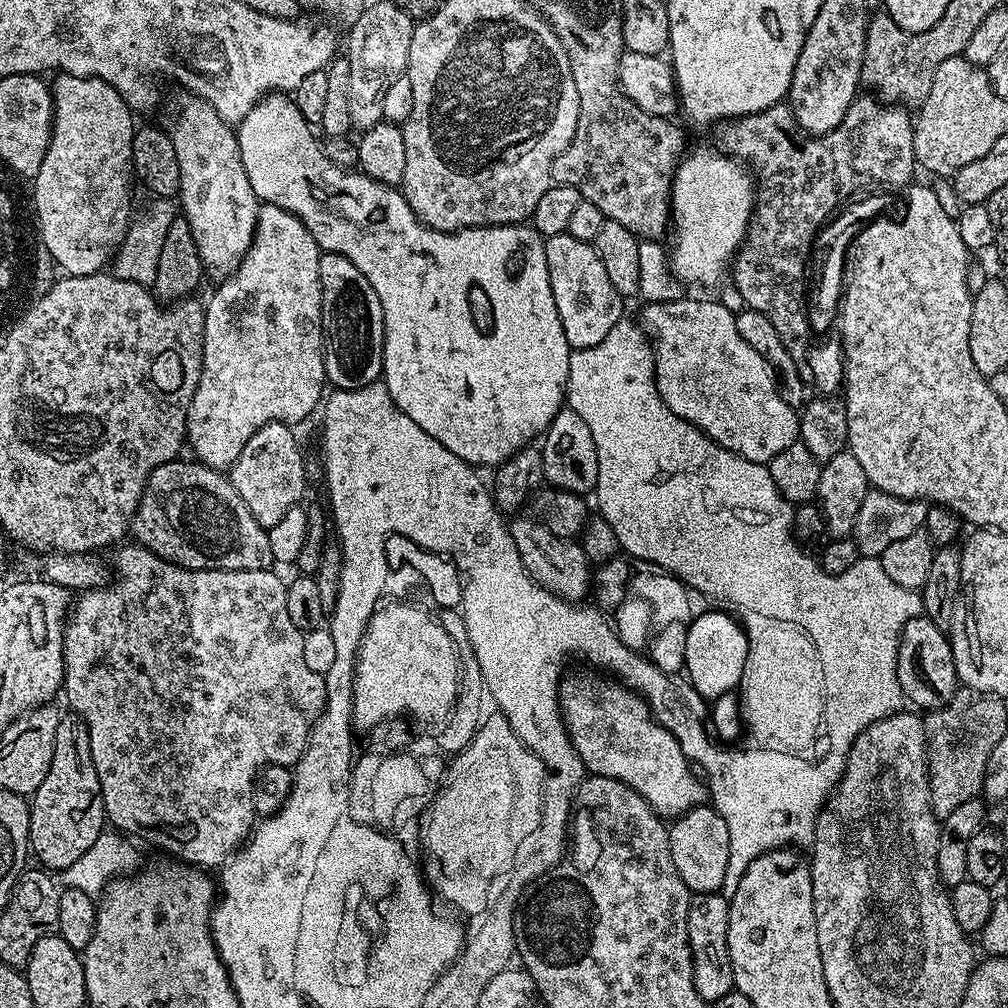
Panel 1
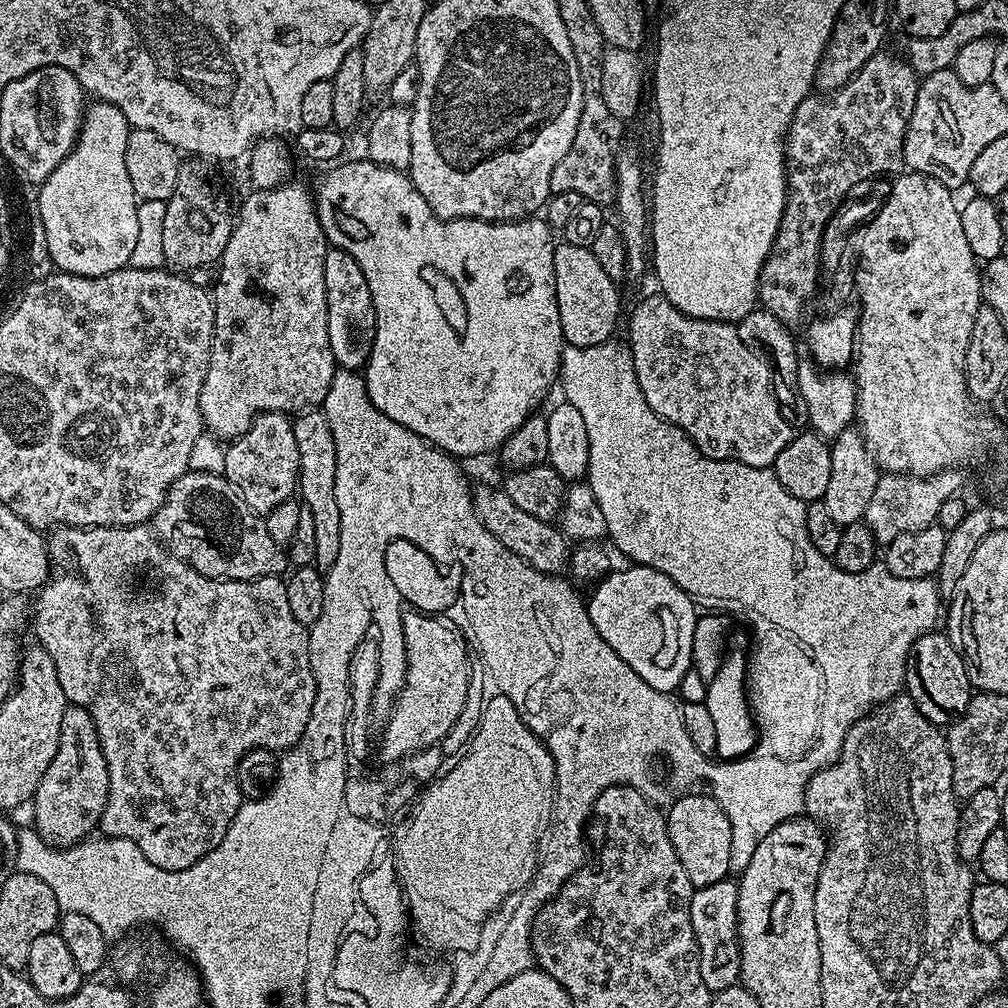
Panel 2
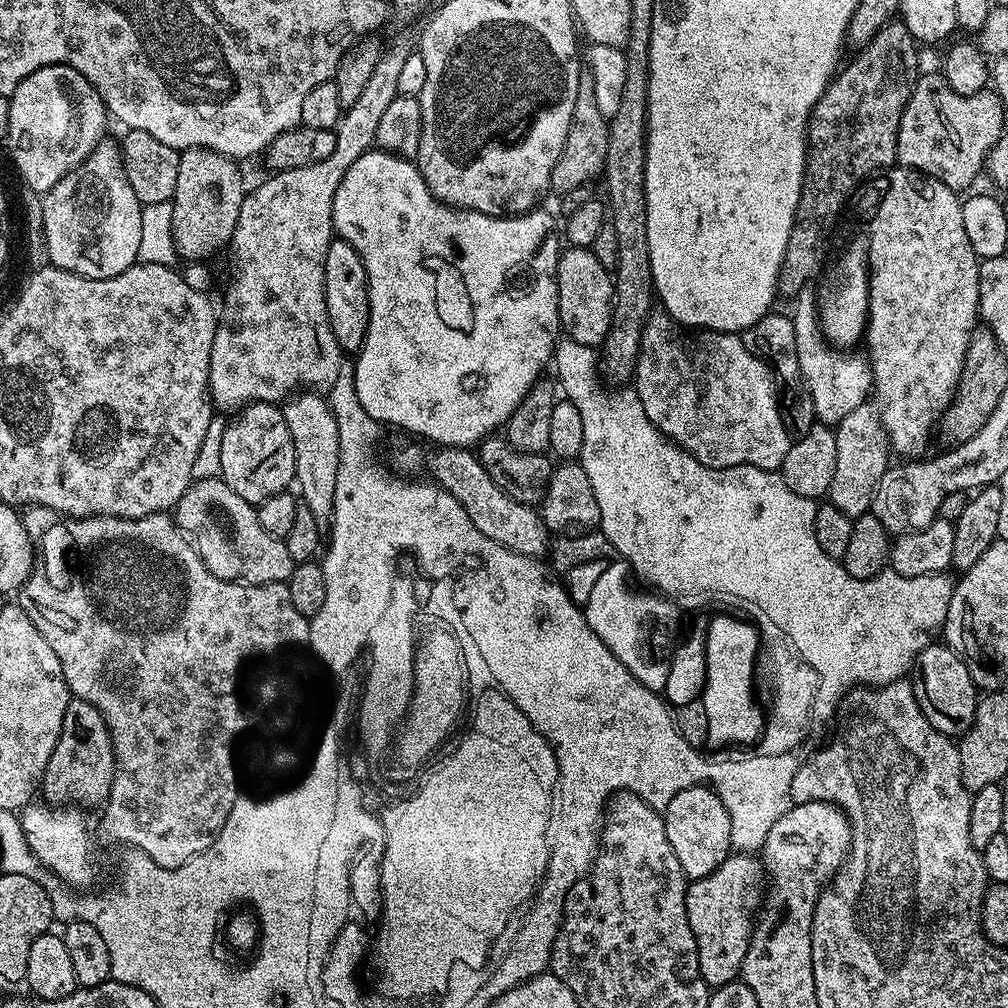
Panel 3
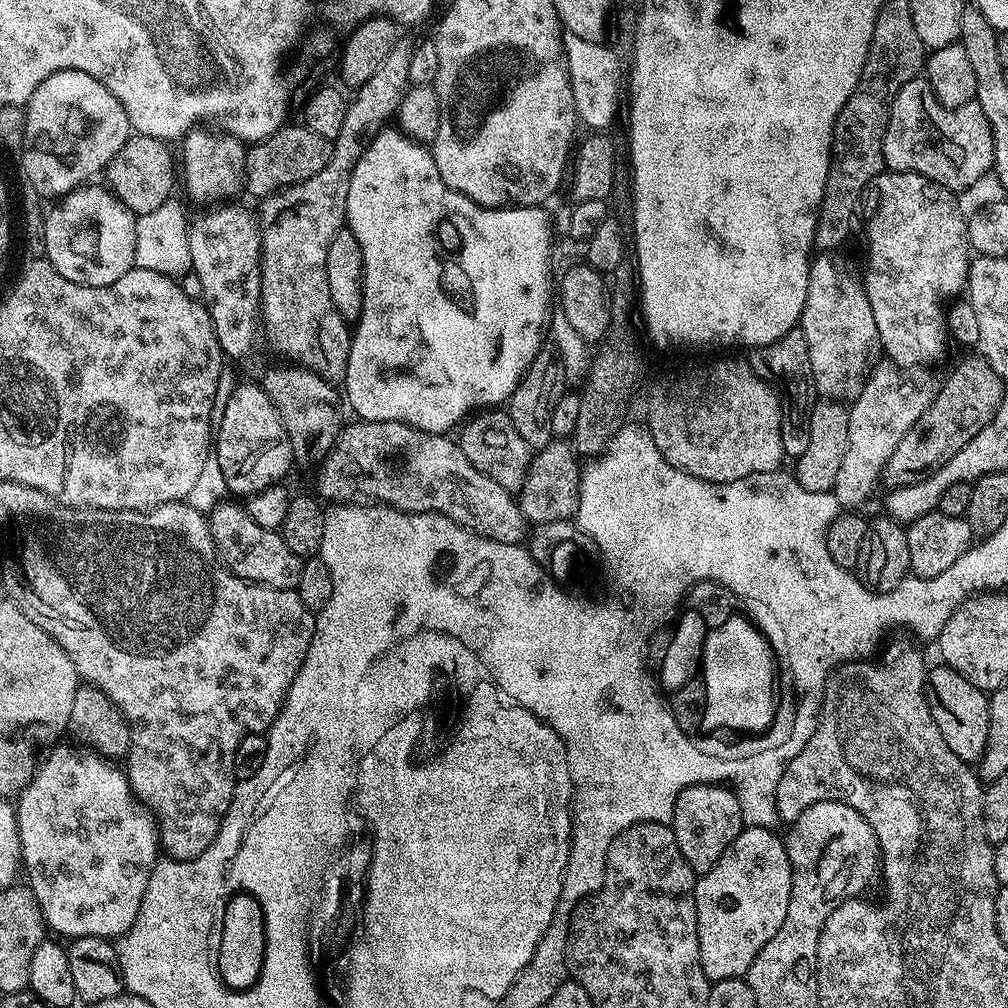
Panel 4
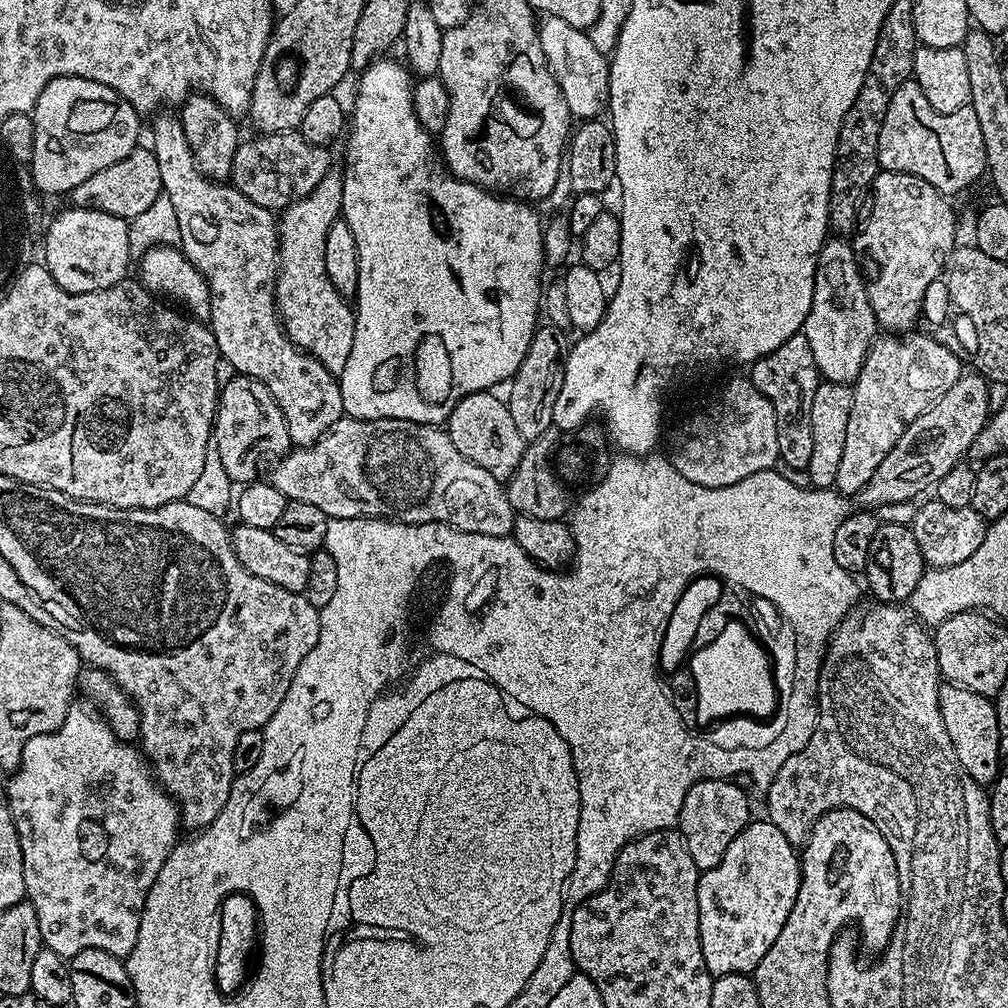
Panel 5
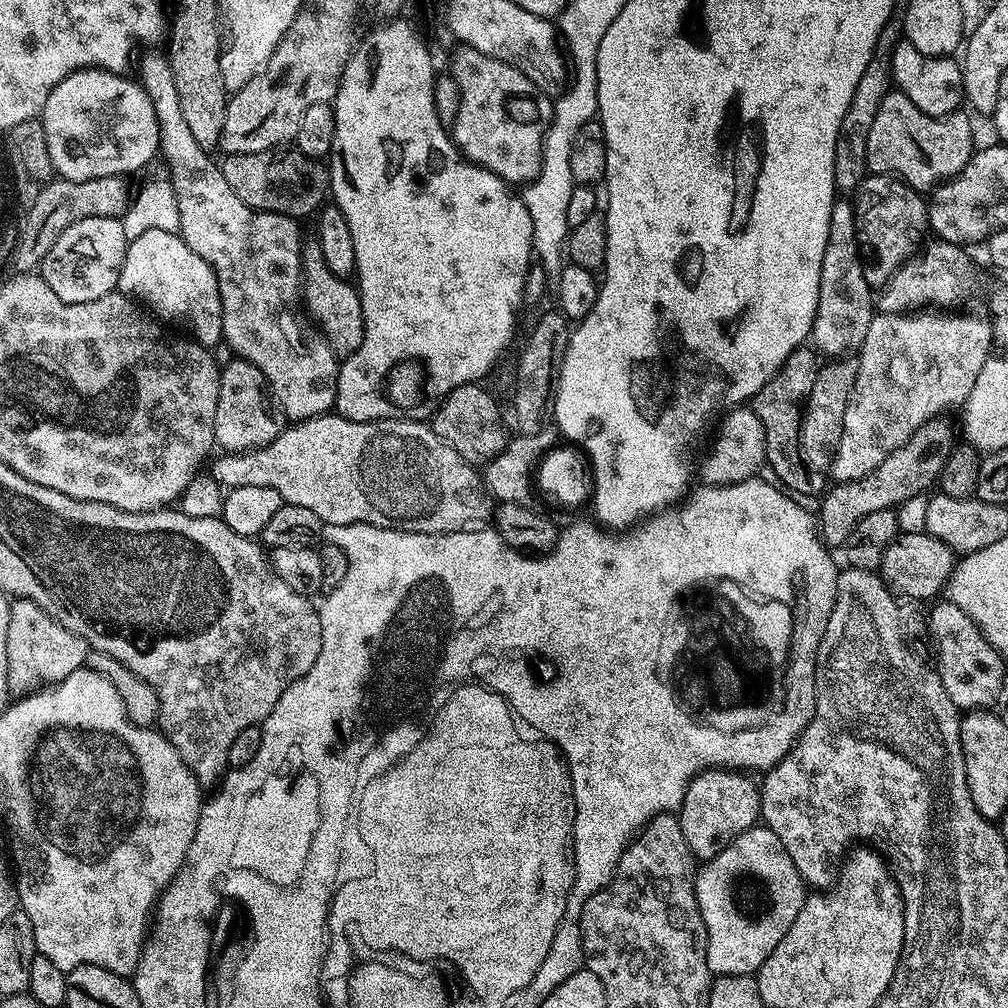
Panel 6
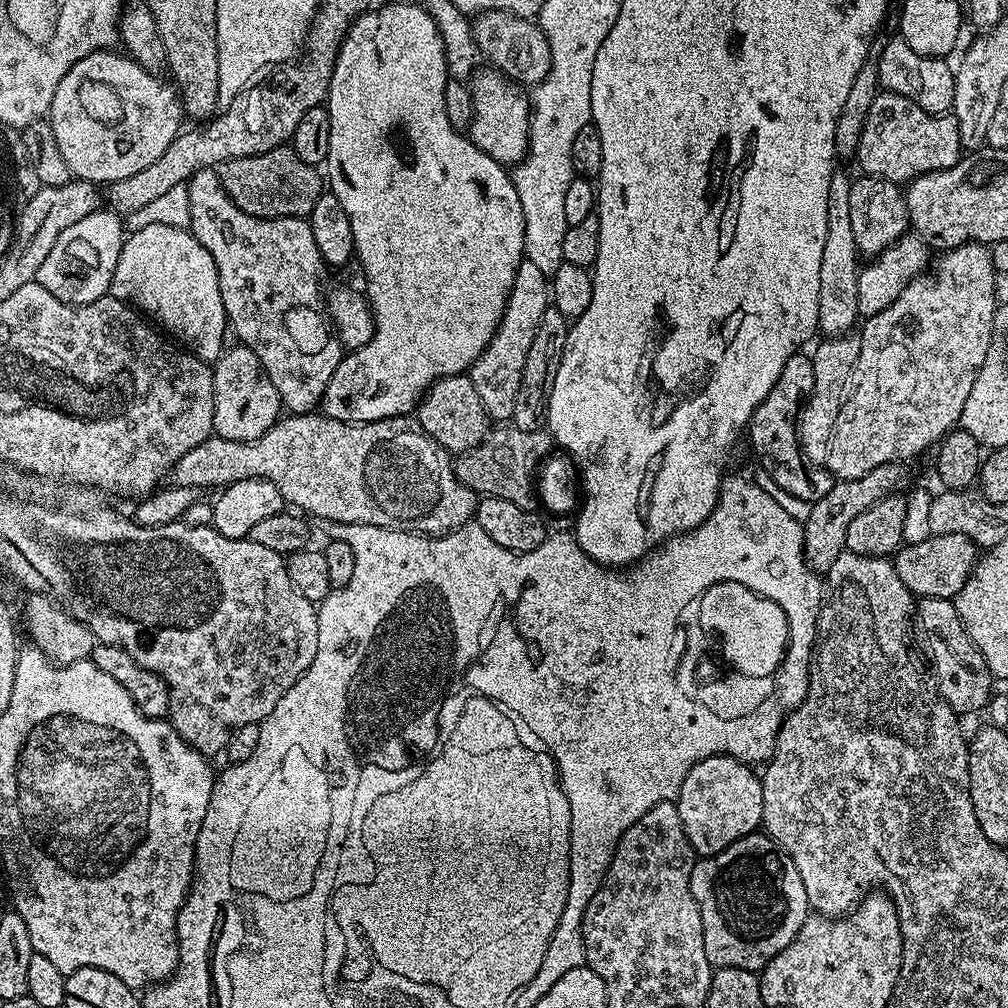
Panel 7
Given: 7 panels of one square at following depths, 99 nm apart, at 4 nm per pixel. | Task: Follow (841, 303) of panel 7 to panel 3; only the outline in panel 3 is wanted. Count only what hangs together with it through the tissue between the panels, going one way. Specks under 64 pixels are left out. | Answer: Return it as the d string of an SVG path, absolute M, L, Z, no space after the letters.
M806 286L796 293L794 303L796 309L791 309L790 315L794 322L794 346L798 346L801 381L814 402L817 421L829 426L838 425L846 414L869 403L874 392L872 365L867 355L859 356L856 350L841 350L830 343L820 323L816 294L811 287Z

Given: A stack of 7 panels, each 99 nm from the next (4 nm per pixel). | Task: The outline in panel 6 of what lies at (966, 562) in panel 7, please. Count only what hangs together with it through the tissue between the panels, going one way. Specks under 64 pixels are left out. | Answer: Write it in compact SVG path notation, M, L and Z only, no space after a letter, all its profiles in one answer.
M926 530L920 533L900 532L886 546L880 559L878 575L895 595L912 602L925 602L924 600L931 601L936 598L931 596L936 596L939 592L941 595L945 591L953 567L952 549L947 548L943 542L931 536Z

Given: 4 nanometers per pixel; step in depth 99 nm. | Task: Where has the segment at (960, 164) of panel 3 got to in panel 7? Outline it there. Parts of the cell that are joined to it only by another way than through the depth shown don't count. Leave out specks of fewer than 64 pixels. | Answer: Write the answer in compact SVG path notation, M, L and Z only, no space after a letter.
M881 91L870 106L870 114L866 114L866 126L862 126L862 138L854 160L860 163L859 171L863 175L903 185L927 172L954 166L961 155L955 116L927 112L922 106L914 106L910 98L902 98L902 94Z

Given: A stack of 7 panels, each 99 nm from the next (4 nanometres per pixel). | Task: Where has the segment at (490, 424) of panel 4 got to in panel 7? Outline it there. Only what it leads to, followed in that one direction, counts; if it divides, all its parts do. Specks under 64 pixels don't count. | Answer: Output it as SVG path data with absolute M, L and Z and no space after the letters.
M468 374L447 376L430 385L414 409L414 419L420 429L449 454L468 452L481 444L490 431L488 411L482 406L482 398L478 398L478 390L474 390L474 382Z

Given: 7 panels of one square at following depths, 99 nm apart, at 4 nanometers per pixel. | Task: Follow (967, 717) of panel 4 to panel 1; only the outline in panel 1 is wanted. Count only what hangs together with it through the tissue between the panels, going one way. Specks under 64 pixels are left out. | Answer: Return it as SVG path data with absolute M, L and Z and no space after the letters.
M923 614L906 622L900 632L898 646L898 682L904 691L905 701L917 709L935 710L946 706L958 690L956 663L952 653L952 641L945 629L934 626Z

